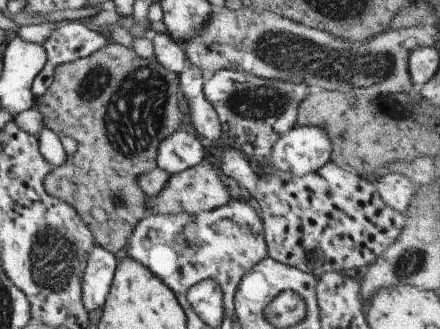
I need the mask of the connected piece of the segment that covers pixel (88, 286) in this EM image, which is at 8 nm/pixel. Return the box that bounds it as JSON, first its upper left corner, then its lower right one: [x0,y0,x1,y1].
[82,245,115,311]

